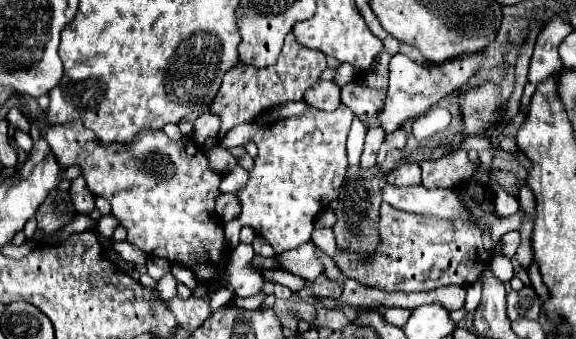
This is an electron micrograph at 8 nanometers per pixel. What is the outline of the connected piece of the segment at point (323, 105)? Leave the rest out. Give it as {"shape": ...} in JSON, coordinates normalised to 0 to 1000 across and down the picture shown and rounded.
{"shape":[[[552,239],[528,274],[528,298],[556,327],[576,327],[590,310],[590,257],[583,257],[576,239]]]}

